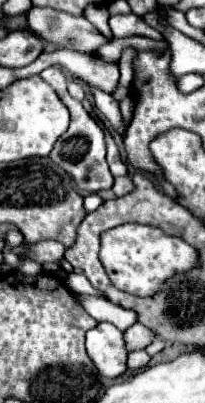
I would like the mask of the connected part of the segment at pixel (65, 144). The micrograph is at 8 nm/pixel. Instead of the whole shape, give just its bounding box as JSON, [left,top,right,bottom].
[40,67,114,193]

